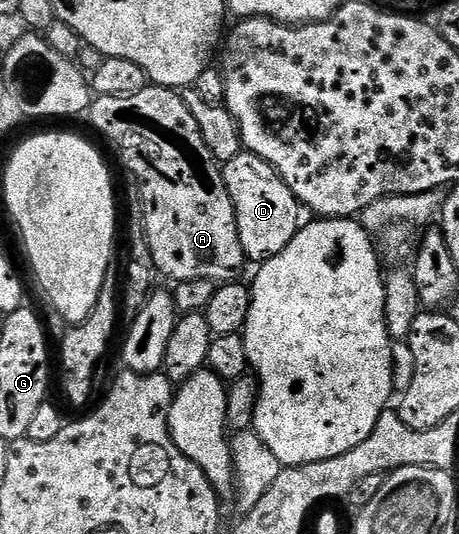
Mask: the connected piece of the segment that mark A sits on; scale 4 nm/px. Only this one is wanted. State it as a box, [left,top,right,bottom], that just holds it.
[90,84,246,284]

